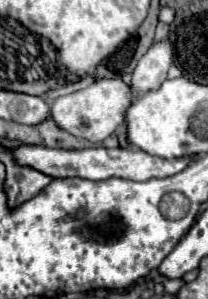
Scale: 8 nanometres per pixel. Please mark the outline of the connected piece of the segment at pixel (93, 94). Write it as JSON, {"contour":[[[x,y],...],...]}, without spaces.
{"contour":[[[101,78],[83,90],[59,96],[51,106],[51,118],[59,128],[67,130],[73,136],[85,138],[89,142],[101,142],[123,124],[125,112],[133,104],[133,100],[135,96],[131,92],[131,86],[121,78]]]}

